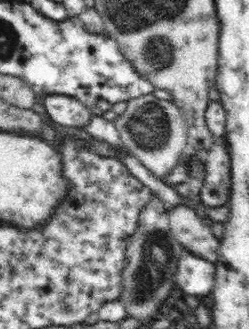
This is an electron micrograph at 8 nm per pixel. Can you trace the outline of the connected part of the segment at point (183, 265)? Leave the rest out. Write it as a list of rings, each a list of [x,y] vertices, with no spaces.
[[[183,248],[178,260],[175,285],[186,294],[201,299],[213,291],[215,271],[215,264]]]

